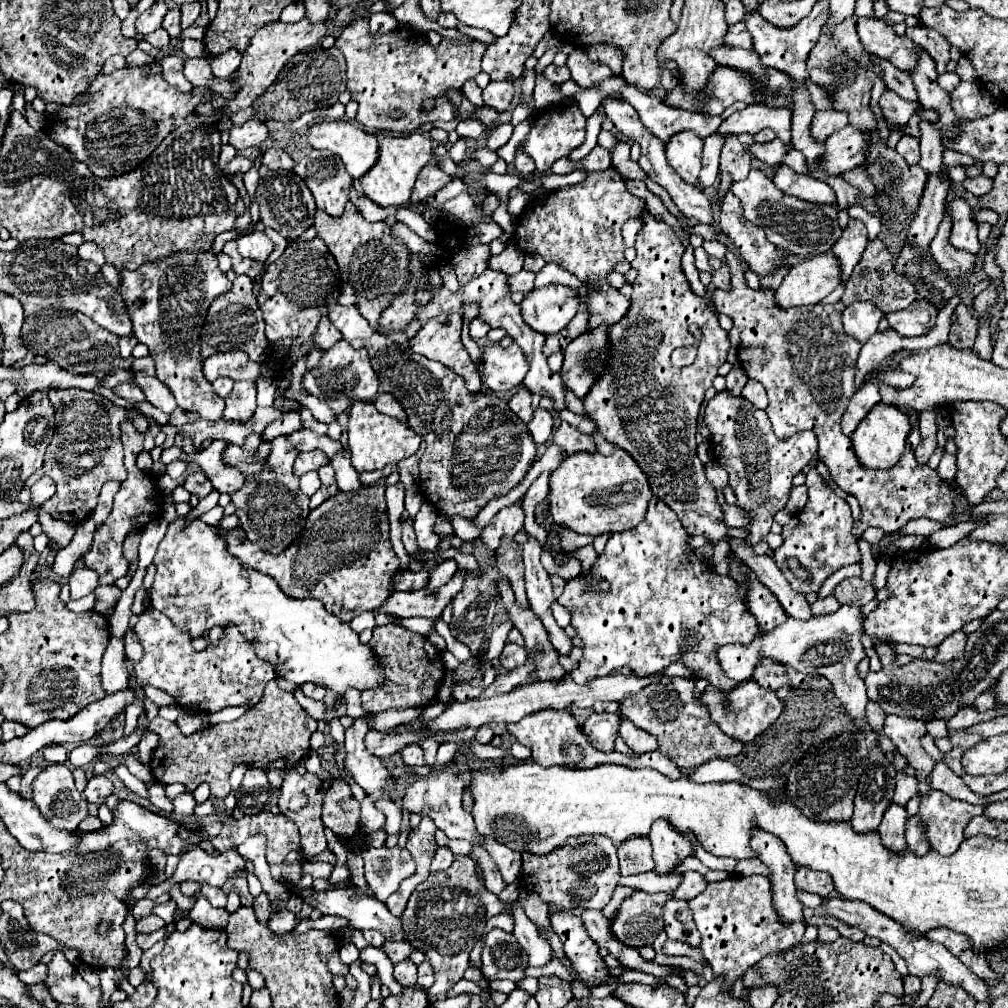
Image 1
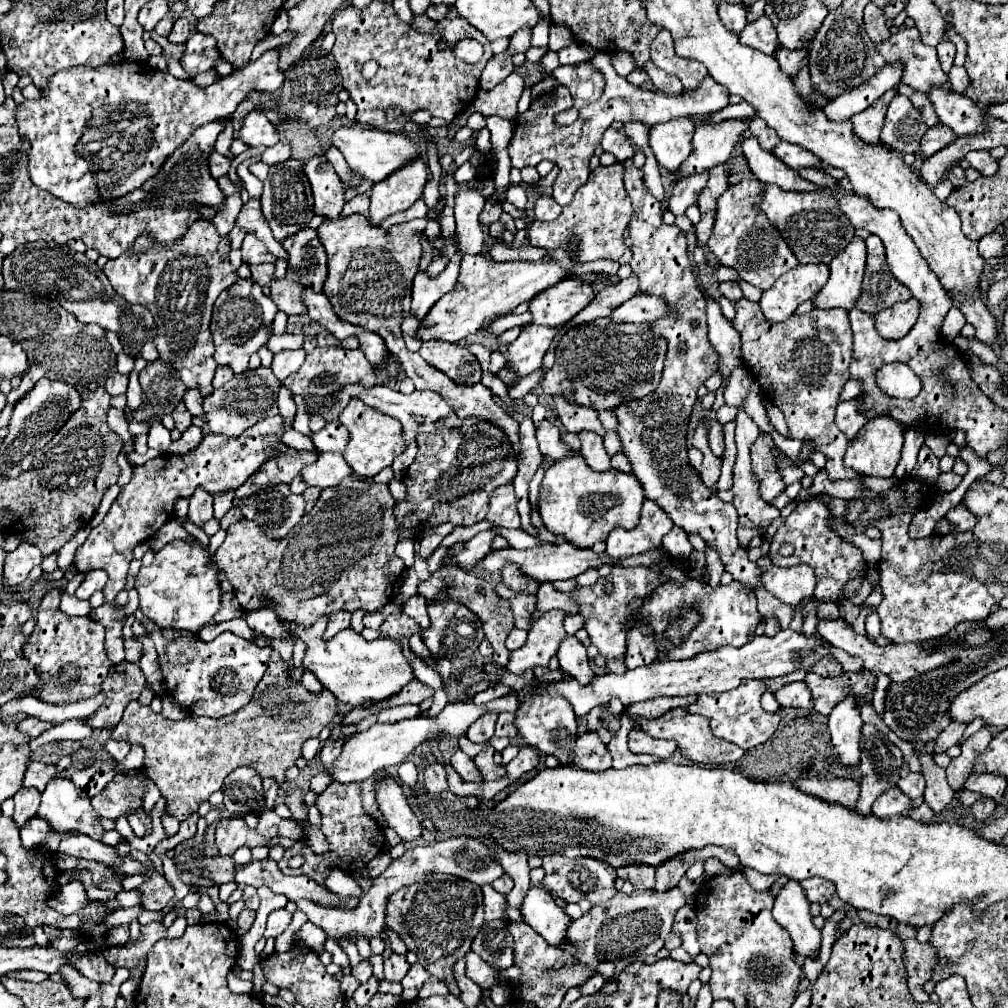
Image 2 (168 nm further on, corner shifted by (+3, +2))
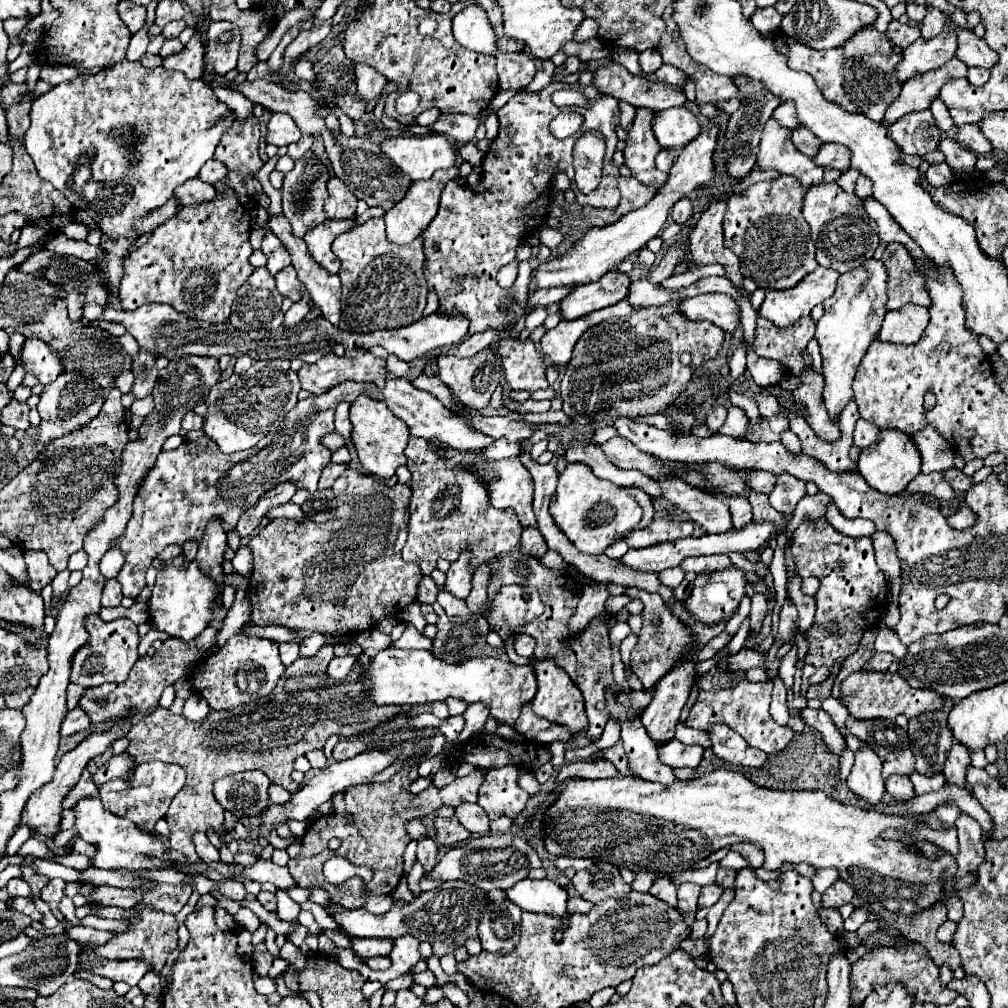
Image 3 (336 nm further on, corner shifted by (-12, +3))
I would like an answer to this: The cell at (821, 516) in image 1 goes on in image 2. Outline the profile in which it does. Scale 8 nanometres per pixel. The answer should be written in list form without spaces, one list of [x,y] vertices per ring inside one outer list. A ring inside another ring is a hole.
[[[824,494],[810,498],[806,502],[800,502],[794,512],[784,520],[784,524],[778,528],[778,532],[774,534],[772,542],[770,542],[770,560],[776,566],[796,566],[796,564],[808,564],[814,570],[816,576],[816,590],[814,596],[816,598],[824,598],[830,602],[838,602],[842,598],[842,586],[848,578],[858,578],[866,574],[866,564],[862,560],[862,552],[852,546],[846,544],[838,532],[832,528],[832,514],[830,508],[824,500]],[[782,542],[790,542],[796,548],[796,554],[790,558],[782,558],[778,554],[778,548]]]

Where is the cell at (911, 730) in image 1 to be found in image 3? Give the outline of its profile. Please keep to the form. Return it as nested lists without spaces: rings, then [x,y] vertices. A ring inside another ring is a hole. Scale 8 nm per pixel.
[[[961,815],[955,821],[955,829],[959,831],[959,855],[957,865],[959,873],[973,873],[983,863],[983,843],[981,843],[981,827],[969,815]]]

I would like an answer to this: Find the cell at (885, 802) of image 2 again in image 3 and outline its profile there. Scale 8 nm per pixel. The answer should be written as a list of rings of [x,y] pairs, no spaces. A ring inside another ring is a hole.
[[[889,777],[885,779],[885,787],[887,787],[887,793],[897,799],[897,801],[909,801],[911,797],[915,797],[913,793],[913,783],[909,777]]]

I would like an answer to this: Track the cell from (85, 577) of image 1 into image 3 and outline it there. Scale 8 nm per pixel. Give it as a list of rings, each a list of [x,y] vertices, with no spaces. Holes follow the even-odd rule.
[[[107,579],[105,589],[103,589],[103,597],[101,597],[101,605],[103,607],[117,607],[121,605],[123,593],[121,593],[121,585],[117,579]]]

